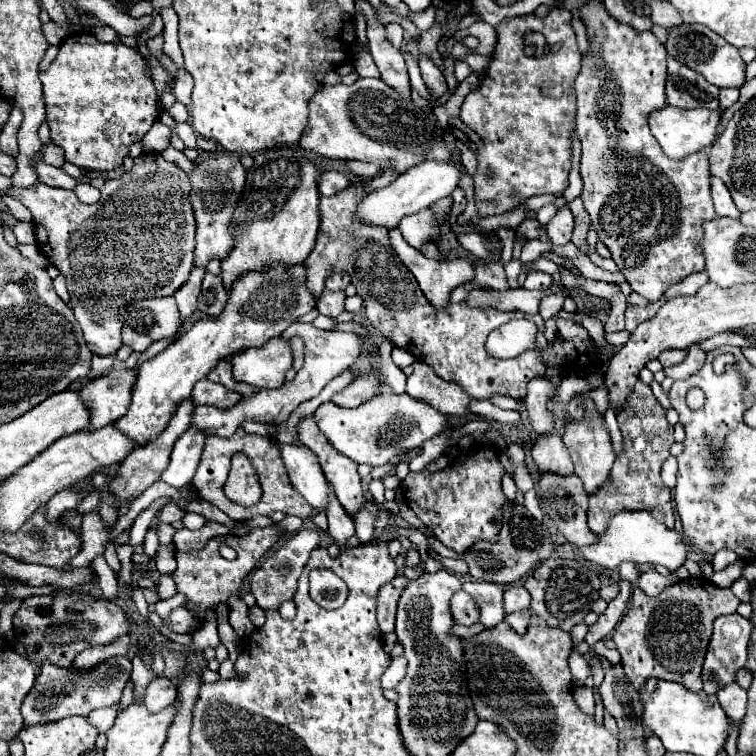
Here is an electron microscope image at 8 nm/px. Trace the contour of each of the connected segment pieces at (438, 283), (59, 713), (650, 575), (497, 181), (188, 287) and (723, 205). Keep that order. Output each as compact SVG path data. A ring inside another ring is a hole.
M395 227L395 229L389 229L389 241L391 241L391 247L393 251L397 253L397 257L403 261L403 265L415 275L421 291L425 293L425 297L437 305L437 307L447 307L449 303L449 293L451 289L467 283L473 279L475 271L473 271L473 263L471 259L451 259L451 261L435 261L435 259L427 259L425 255L421 255L417 249L413 249L409 243L405 243L401 231Z
M127 657L107 659L105 663L101 663L99 667L95 667L89 673L77 673L77 671L63 669L63 667L49 667L49 663L45 663L45 667L41 667L41 671L37 675L37 687L33 687L33 691L29 691L29 695L25 697L25 703L21 707L25 727L53 723L53 721L59 721L59 719L71 717L71 715L87 717L93 709L119 703L129 673L131 673L131 659L127 659Z
M651 569L651 571L647 571L647 573L643 573L643 575L639 577L637 585L639 585L639 589L641 589L645 595L655 597L655 595L659 595L667 585L673 585L673 583L677 583L677 581L679 581L677 577L663 577L663 575L659 575L655 569Z
M554 8L549 11L545 19L537 19L535 15L523 15L515 19L505 19L497 27L497 47L493 51L495 61L487 69L481 85L471 91L461 107L461 121L469 125L485 143L485 147L479 151L479 169L475 179L475 201L479 207L479 213L483 217L489 215L501 215L515 205L521 205L523 199L511 199L513 191L517 191L517 197L531 197L531 195L543 195L543 193L561 193L567 189L567 173L571 169L571 141L569 133L575 127L575 91L573 83L577 77L577 71L581 69L581 53L577 49L575 31L572 27L572 14L564 8ZM525 31L539 31L545 35L547 45L551 45L555 51L543 57L527 57L523 53L523 35ZM491 169L491 175L483 175Z
M191 269L191 275L187 279L187 283L173 295L177 301L177 309L181 313L181 329L185 325L185 321L193 315L193 311L197 309L197 297L201 291L201 281L205 277L207 269Z
M711 177L711 195L713 195L713 203L715 203L715 213L719 217L731 217L731 219L739 219L741 211L737 211L731 195L729 195L729 189L727 185L717 179L717 177Z

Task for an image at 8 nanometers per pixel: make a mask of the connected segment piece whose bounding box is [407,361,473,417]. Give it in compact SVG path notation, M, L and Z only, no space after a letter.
M413 363L413 373L407 377L407 393L415 395L417 399L425 399L427 403L433 403L435 407L441 407L441 411L449 415L473 415L469 411L471 397L463 391L463 387L437 377L427 363Z

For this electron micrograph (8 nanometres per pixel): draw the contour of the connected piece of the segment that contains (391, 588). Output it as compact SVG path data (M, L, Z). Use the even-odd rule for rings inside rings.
M395 577L389 583L385 583L379 589L377 595L377 621L383 633L393 633L395 631L395 609L397 609L397 599L401 595L401 587L409 583L407 577Z

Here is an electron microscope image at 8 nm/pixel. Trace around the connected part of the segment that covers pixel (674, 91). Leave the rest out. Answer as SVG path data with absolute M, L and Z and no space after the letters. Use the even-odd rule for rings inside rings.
M667 59L667 103L679 109L717 109L719 107L719 87L705 81L693 69Z

